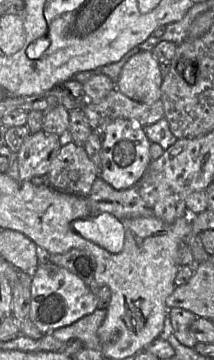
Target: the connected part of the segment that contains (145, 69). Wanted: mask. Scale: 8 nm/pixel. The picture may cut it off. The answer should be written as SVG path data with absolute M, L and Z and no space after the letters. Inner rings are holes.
M140 51L123 66L116 88L127 97L153 103L161 98L163 75L151 51Z

